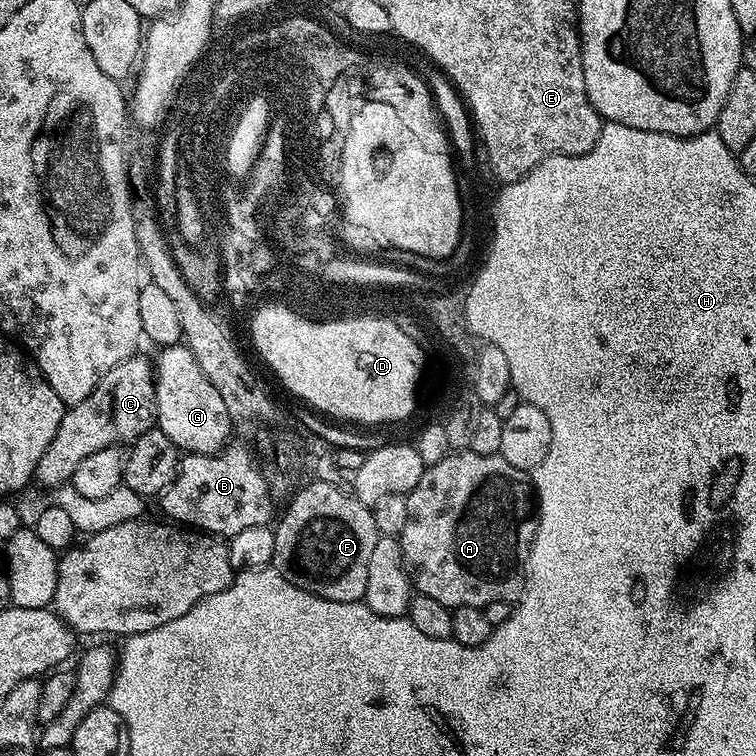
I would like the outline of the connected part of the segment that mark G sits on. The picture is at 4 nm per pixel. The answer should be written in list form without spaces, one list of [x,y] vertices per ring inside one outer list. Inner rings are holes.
[[[183,343],[164,346],[159,349],[160,357],[155,357],[154,371],[156,373],[156,424],[174,442],[181,453],[191,454],[198,452],[207,456],[223,453],[224,447],[233,439],[232,427],[234,421],[226,410],[226,402],[222,402],[222,394],[214,390],[210,378],[202,372],[202,366],[194,358],[194,354]]]

